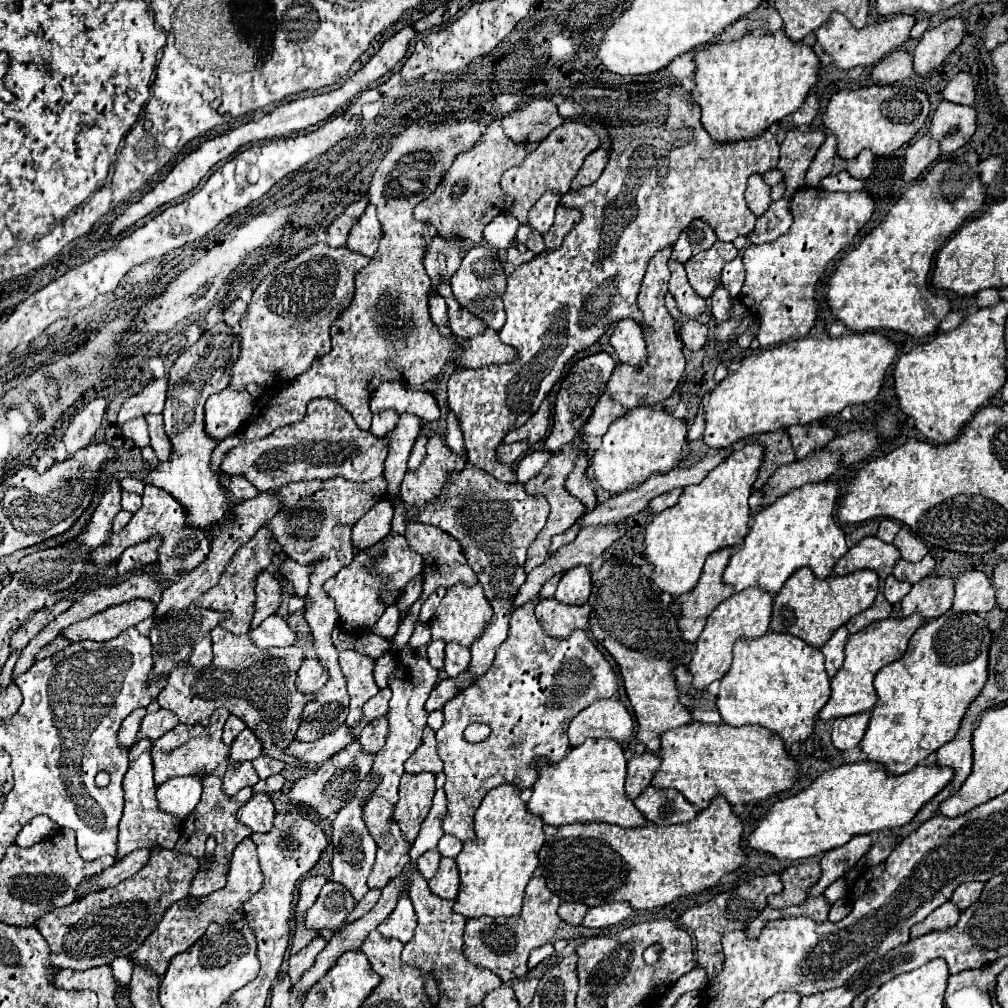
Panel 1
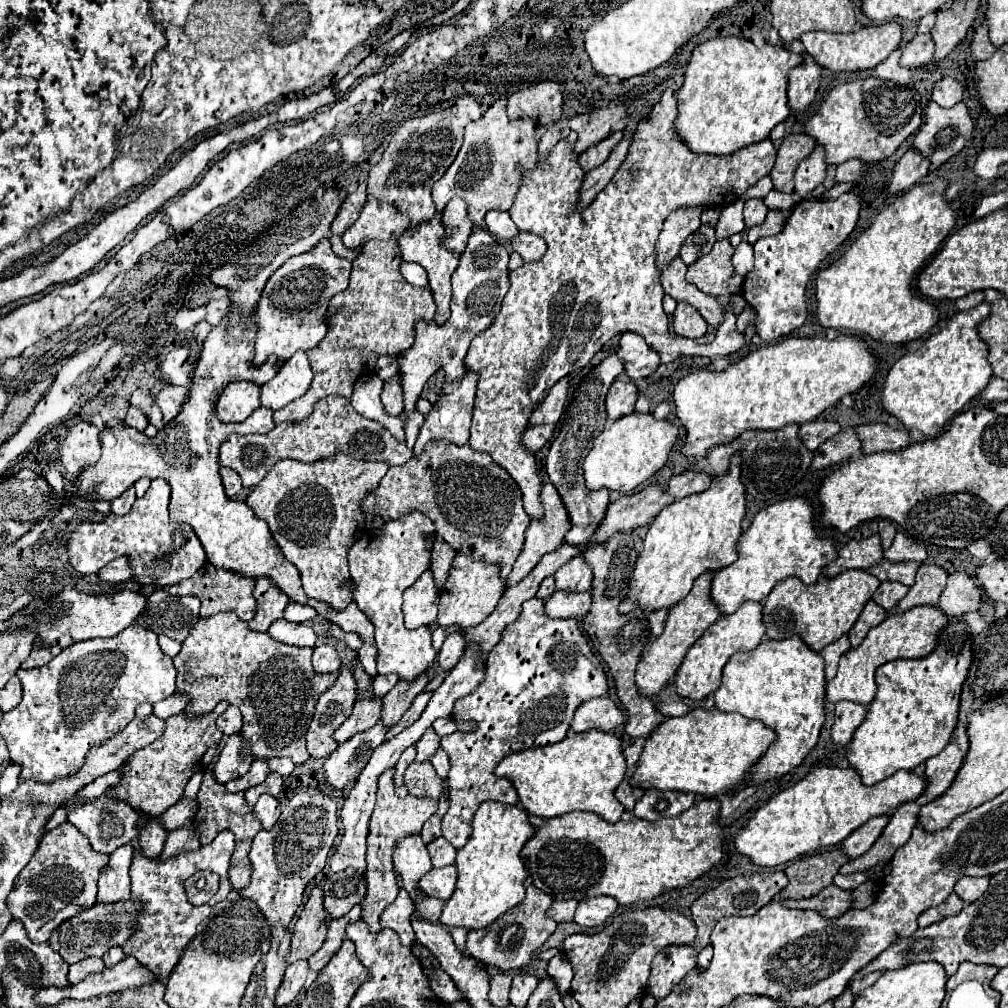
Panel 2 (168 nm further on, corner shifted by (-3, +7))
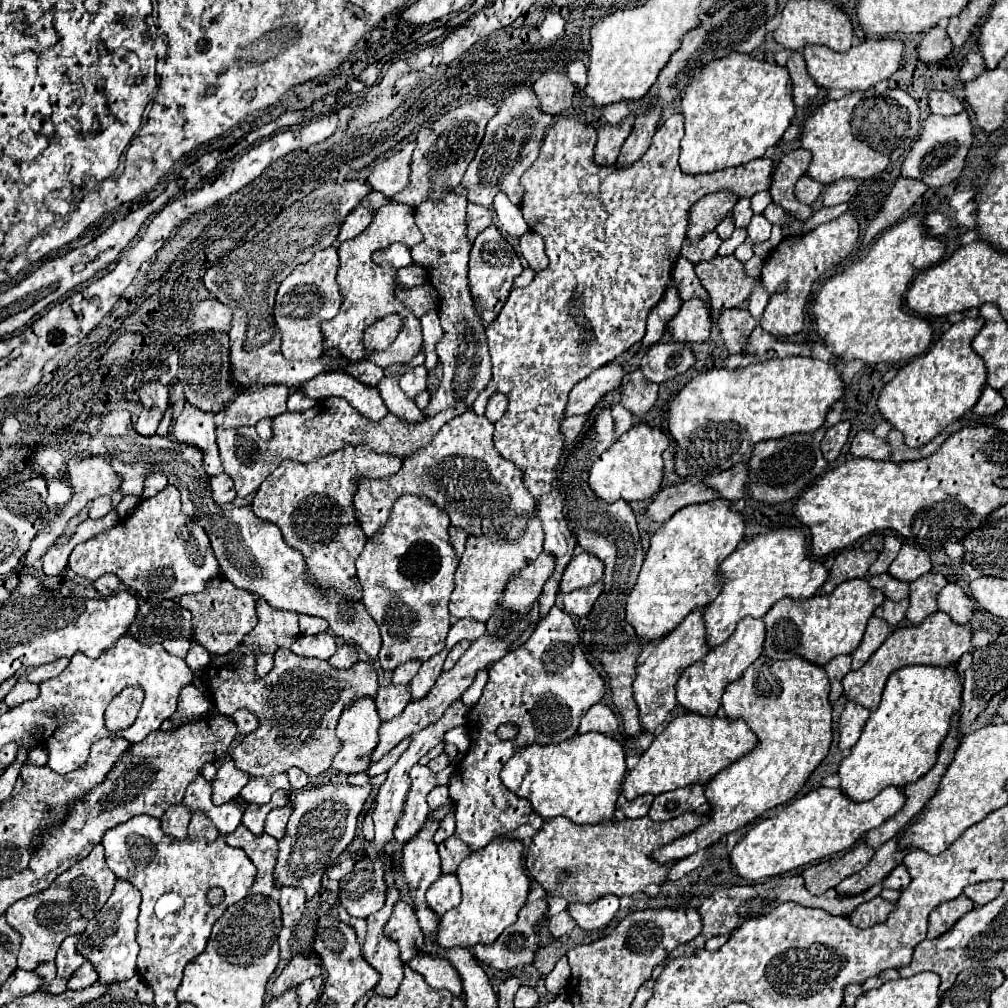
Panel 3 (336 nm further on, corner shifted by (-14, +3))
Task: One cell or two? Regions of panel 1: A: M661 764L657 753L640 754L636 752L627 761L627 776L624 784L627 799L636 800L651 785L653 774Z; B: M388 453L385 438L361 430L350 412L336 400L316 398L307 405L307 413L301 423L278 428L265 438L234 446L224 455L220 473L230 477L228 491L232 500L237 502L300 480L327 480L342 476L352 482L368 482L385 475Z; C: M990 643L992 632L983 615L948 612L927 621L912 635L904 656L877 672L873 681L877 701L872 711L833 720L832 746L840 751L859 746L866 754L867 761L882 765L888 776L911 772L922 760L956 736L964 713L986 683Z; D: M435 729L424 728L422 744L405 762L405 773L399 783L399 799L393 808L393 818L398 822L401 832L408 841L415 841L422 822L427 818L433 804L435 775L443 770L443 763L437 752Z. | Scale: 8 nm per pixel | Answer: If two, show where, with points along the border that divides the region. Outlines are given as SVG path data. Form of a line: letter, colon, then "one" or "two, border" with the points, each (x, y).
A: one
B: two, border (230, 477), (235, 474), (242, 475), (259, 492)
C: two, border (871, 711), (867, 721), (867, 728), (859, 745)
D: two, border (405, 773), (429, 771), (435, 774)

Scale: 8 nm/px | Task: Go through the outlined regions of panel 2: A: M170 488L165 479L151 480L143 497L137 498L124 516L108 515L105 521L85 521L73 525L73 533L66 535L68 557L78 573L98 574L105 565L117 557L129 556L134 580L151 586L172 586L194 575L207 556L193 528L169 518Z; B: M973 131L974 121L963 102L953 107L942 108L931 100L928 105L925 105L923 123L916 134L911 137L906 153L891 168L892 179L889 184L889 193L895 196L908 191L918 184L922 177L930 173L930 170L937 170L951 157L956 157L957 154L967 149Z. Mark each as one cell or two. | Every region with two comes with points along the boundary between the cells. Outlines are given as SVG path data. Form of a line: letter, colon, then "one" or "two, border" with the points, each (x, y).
A: one
B: two, border (910, 145), (916, 147), (929, 160), (930, 169)

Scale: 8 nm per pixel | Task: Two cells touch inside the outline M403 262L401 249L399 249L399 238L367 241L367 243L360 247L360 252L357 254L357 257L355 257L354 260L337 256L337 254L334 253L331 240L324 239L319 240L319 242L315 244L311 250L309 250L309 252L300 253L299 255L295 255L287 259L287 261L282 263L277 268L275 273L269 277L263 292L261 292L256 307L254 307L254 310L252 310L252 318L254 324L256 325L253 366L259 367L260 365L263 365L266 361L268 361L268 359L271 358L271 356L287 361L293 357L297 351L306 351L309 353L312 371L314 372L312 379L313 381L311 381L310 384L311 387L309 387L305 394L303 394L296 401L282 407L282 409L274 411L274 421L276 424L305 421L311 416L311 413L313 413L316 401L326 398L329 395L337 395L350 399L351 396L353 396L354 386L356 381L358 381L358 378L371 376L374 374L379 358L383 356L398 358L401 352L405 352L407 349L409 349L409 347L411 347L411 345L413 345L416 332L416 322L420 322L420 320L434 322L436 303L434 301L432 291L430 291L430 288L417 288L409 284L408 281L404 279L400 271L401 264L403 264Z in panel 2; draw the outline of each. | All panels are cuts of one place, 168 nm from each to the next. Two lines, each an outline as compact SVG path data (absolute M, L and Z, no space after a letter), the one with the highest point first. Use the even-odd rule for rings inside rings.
M399 238L371 240L360 247L359 254L352 260L352 271L347 289L337 293L330 301L326 314L327 336L314 349L310 349L310 363L314 372L311 387L296 401L274 411L276 424L305 421L313 413L316 401L329 395L350 399L358 378L374 374L379 358L383 356L398 358L401 352L405 352L413 345L416 322L420 320L434 322L436 303L432 291L430 288L417 288L409 284L400 271L403 262L401 249L399 249Z
M319 240L309 252L295 255L282 263L266 282L252 310L256 325L253 366L263 365L271 356L287 361L297 351L310 352L327 336L326 314L330 301L347 289L352 260L337 256L331 240Z

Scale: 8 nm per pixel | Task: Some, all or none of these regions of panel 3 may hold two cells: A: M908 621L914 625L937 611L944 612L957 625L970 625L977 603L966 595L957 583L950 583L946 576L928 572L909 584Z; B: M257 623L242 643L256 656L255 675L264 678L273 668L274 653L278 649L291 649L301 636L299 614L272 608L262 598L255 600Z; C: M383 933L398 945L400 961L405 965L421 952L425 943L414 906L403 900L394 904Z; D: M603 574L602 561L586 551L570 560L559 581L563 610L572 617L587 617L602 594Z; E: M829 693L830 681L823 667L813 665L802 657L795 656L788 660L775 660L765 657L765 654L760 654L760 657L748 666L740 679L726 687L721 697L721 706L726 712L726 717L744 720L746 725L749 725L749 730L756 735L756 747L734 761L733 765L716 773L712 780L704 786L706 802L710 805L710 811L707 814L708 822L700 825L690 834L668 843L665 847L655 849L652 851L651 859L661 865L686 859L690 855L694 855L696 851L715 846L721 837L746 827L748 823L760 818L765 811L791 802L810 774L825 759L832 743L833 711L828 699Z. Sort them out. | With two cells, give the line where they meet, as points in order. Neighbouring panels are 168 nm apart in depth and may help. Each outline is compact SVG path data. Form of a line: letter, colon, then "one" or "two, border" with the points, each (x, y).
A: two, border (949, 582), (936, 595), (937, 610)
B: one
C: one
D: two, border (602, 580), (582, 587), (563, 594)
E: one

